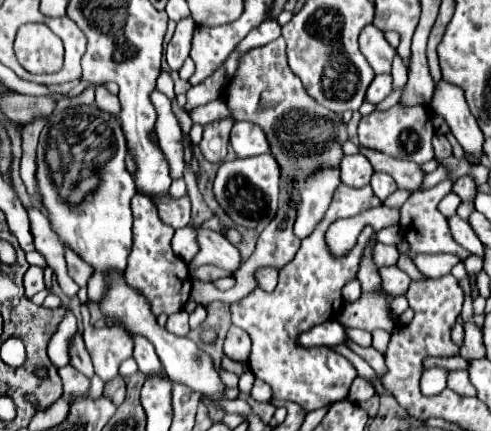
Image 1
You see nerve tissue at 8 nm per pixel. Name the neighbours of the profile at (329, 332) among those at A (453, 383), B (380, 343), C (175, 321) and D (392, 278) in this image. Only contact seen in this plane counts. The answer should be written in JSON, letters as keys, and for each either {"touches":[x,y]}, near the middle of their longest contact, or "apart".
{"A":"apart","B":"apart","C":"apart","D":"apart"}

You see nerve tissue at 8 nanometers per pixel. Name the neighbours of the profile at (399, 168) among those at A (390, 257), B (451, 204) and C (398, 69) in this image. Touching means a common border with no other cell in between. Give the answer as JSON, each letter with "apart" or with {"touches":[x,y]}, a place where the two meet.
{"A":"apart","B":"apart","C":"apart"}

